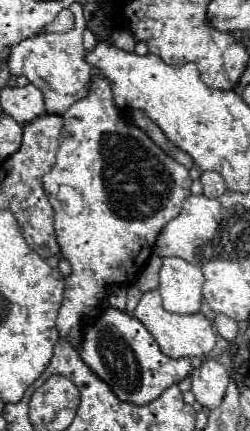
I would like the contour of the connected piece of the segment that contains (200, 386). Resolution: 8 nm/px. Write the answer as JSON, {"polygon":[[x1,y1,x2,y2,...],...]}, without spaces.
{"polygon":[[205,360,201,368,195,368,191,372,191,378,193,378,191,390,197,402,209,410,223,402,223,394,231,380,225,366,221,366,217,360]]}

